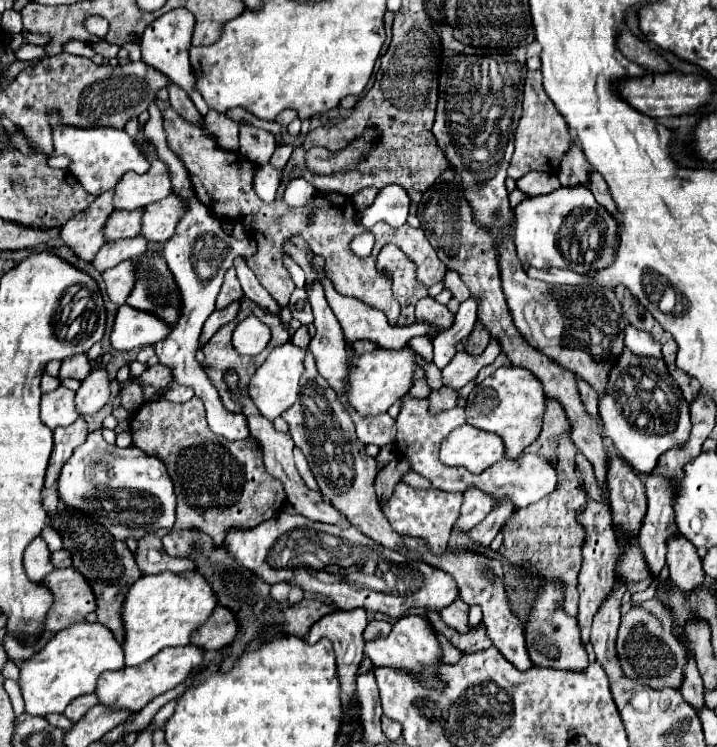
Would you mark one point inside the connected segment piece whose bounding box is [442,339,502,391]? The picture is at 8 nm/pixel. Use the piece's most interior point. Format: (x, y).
(463, 367)

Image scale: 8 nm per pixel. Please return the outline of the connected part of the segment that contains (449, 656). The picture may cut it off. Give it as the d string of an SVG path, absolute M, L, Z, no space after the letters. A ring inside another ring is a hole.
M436 632L436 637L438 637L440 649L442 649L442 661L444 661L444 663L456 663L456 661L462 657L462 653L460 653L458 649L454 649L454 647L450 645L450 641L448 641L442 633Z

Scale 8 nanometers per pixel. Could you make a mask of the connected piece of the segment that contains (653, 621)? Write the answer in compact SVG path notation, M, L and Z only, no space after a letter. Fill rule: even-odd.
M632 603L622 605L622 623L618 629L616 651L622 669L630 679L650 685L654 689L664 689L664 687L678 689L682 685L682 673L688 661L686 645L680 643L680 639L672 633L672 627L664 627L650 611L642 609L640 605Z

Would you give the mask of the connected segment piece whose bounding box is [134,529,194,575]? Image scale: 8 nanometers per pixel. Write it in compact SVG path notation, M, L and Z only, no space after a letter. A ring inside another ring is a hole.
M160 529L160 531L148 533L146 537L142 537L138 541L134 557L136 557L140 571L146 573L146 575L158 575L158 573L164 573L164 571L172 571L172 573L192 571L194 561L182 559L182 557L170 557L162 549L162 537L164 535L166 535L166 529Z

